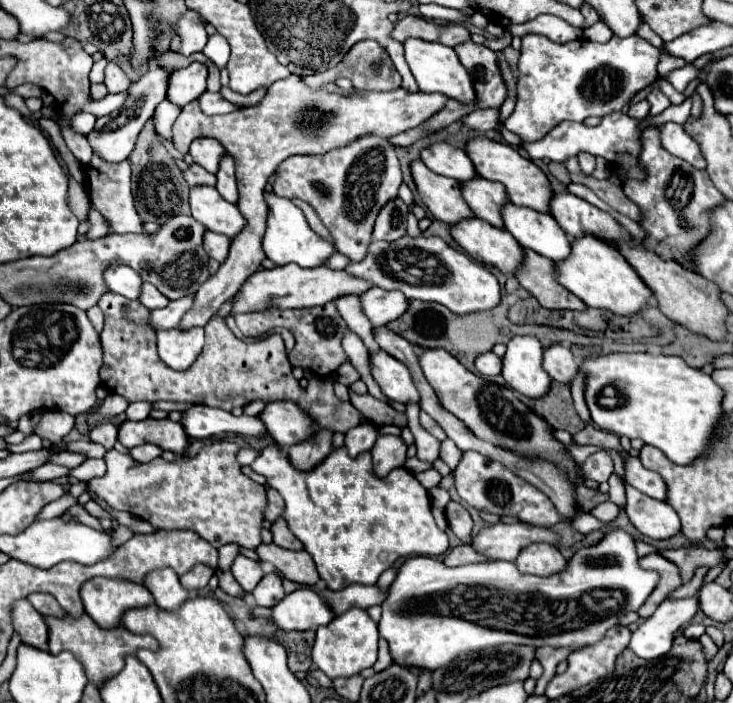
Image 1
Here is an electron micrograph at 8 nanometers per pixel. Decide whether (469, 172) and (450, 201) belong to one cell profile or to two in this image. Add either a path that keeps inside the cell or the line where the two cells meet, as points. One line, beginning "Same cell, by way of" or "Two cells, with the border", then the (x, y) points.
Two cells, with the border (421, 159), (432, 172), (453, 178), (459, 183)

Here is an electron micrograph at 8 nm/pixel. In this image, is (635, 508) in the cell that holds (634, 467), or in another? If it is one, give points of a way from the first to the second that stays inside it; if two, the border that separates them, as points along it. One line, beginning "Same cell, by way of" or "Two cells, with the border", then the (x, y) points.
Two cells, with the border (625, 485), (633, 486), (636, 490), (650, 496), (650, 498), (667, 501)

